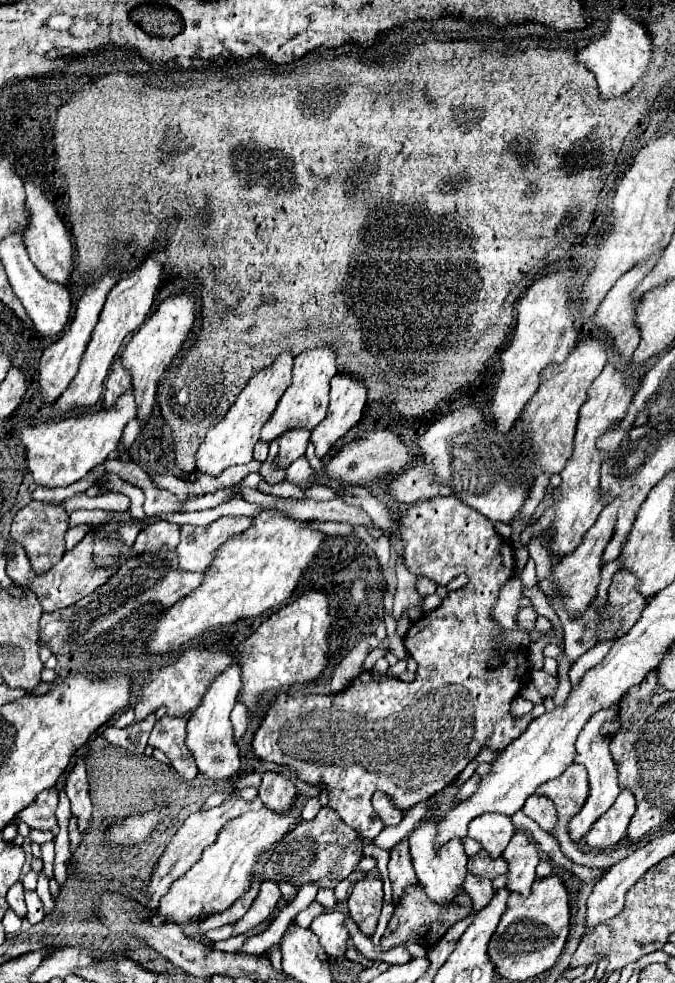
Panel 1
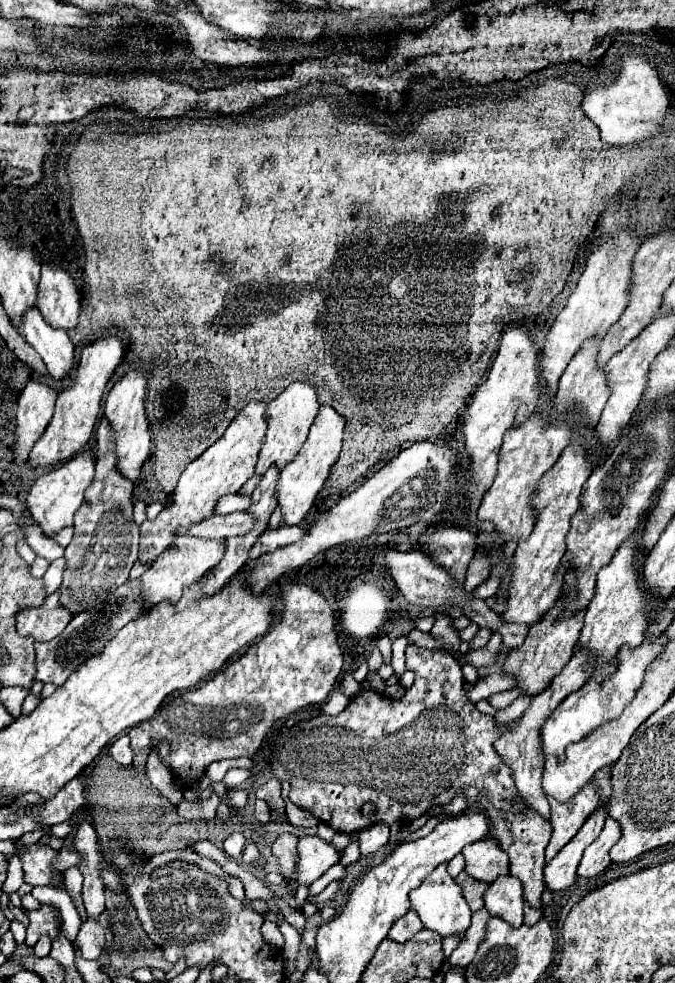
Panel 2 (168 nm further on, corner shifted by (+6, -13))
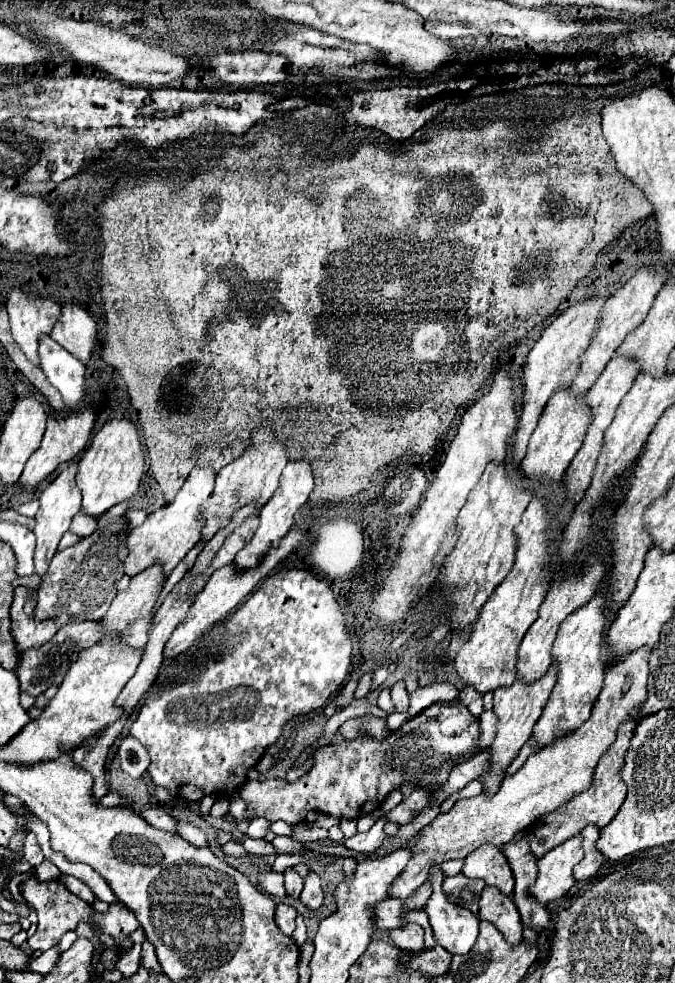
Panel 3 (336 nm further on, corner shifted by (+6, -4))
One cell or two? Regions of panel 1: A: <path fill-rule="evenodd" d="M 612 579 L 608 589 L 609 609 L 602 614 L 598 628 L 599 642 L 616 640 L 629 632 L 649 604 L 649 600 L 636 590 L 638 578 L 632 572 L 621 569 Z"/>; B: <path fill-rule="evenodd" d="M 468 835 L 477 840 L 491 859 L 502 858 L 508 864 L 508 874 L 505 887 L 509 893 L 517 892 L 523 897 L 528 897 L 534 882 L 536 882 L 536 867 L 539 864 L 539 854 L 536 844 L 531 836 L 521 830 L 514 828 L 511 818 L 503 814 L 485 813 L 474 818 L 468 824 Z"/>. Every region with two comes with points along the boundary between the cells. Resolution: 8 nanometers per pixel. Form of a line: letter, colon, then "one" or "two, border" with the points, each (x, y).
A: one
B: two, border (516, 830), (507, 844), (500, 857)

